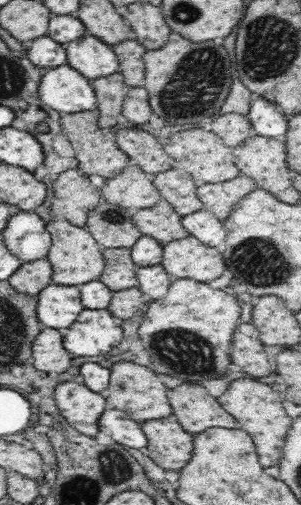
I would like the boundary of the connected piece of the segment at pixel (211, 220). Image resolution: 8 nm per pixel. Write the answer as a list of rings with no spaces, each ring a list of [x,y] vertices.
[[[205,209],[182,217],[182,225],[202,243],[220,247],[225,238],[223,221],[218,220]]]

